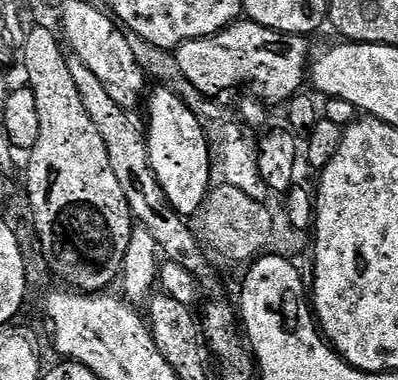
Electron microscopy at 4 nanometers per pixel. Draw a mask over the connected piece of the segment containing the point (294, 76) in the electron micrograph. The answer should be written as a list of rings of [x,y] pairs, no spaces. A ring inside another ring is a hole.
[[[237,21],[214,39],[183,43],[174,56],[185,81],[198,93],[215,97],[234,87],[248,87],[248,92],[264,105],[287,105],[304,90],[309,79],[307,43],[302,35],[282,35],[250,21]]]

